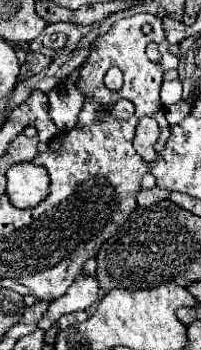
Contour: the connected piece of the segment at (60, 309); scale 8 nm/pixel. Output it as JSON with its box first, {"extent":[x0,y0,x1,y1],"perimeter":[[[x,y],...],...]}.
{"extent":[38,275,98,331],"perimeter":[[[80,275],[80,279],[76,279],[76,283],[72,283],[72,287],[66,291],[66,295],[62,295],[60,299],[54,299],[50,303],[50,307],[44,313],[38,329],[48,331],[62,315],[76,313],[76,311],[86,311],[96,303],[96,299],[98,299],[96,279]]]}

